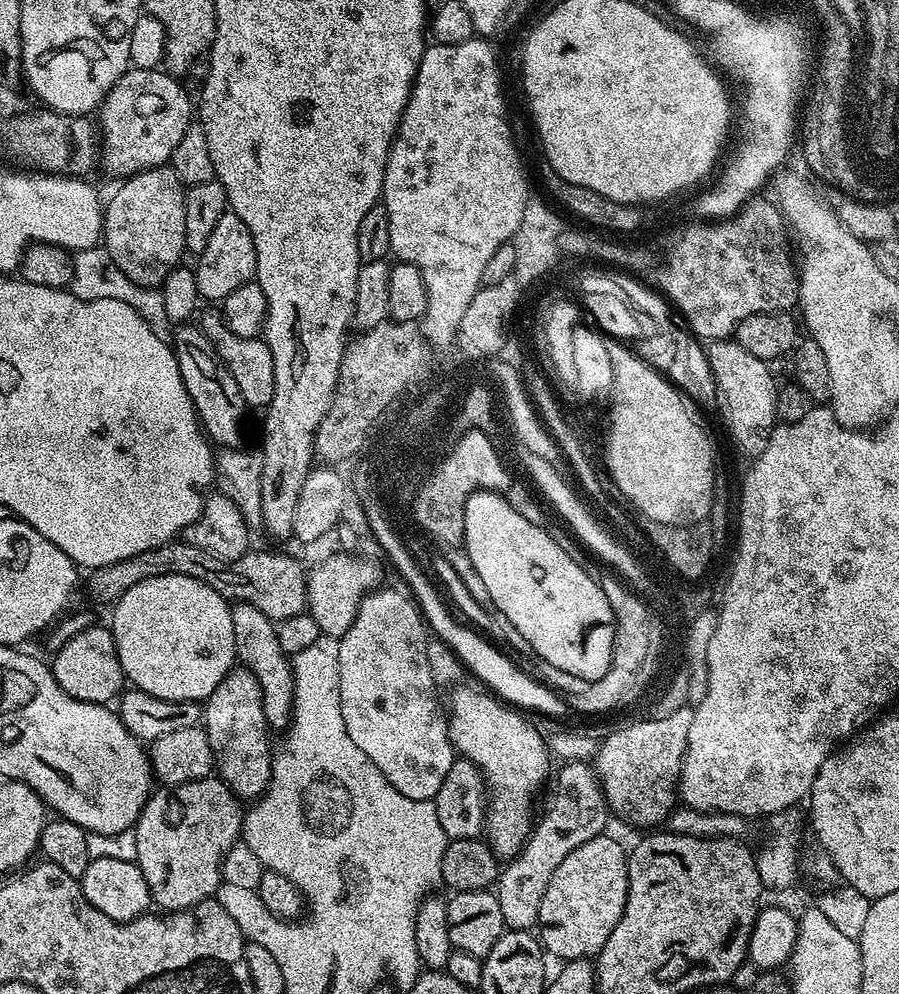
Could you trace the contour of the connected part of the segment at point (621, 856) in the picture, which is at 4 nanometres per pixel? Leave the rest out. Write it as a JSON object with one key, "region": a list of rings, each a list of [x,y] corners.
{"region":[[[601,834],[571,850],[559,863],[553,877],[550,878],[542,904],[538,909],[538,939],[549,957],[557,956],[557,961],[586,960],[595,958],[606,946],[606,938],[618,926],[622,910],[626,906],[628,893],[628,852],[614,837]]]}

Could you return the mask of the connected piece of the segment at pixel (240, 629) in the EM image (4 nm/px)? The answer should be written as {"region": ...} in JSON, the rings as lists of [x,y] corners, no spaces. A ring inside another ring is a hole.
{"region":[[[233,603],[230,622],[234,622],[234,646],[237,661],[249,668],[258,678],[258,686],[262,690],[262,710],[266,714],[266,722],[273,729],[287,729],[292,722],[292,699],[294,698],[294,678],[290,657],[278,646],[276,624],[269,620],[258,606]]]}

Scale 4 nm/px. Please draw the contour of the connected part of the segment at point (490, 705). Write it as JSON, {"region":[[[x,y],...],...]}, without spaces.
{"region":[[[476,688],[453,690],[452,712],[450,708],[447,713],[448,733],[453,749],[463,759],[471,760],[484,777],[488,847],[498,858],[511,858],[523,849],[529,835],[526,830],[534,824],[532,807],[548,776],[548,741],[545,733],[540,733],[523,711],[509,706],[491,691],[481,691]]]}

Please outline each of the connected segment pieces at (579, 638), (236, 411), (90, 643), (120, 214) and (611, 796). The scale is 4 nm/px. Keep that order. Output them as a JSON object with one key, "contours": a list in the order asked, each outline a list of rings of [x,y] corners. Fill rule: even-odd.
{"contours":[[[[477,490],[465,503],[464,549],[476,576],[492,599],[492,608],[501,612],[522,634],[527,647],[580,682],[607,677],[612,669],[612,657],[617,651],[615,614],[601,588],[601,581],[588,573],[589,569],[574,562],[551,537],[549,529],[534,525],[514,511],[506,496],[499,492]]],[[[184,322],[180,328],[171,333],[170,340],[174,345],[178,370],[182,374],[182,382],[196,408],[196,414],[211,443],[239,448],[244,441],[244,412],[246,405],[238,390],[238,382],[230,374],[228,367],[216,355],[214,346],[204,337],[204,332],[195,323]]],[[[95,626],[82,630],[58,649],[51,659],[50,667],[58,686],[66,690],[66,694],[82,702],[107,705],[115,701],[125,687],[124,671],[120,665],[116,643],[107,627]]],[[[171,166],[151,168],[145,172],[135,172],[123,181],[124,184],[112,197],[107,197],[104,208],[103,247],[107,248],[110,258],[114,258],[114,266],[143,288],[159,289],[175,268],[181,267],[183,256],[186,256],[186,210],[184,209],[185,185],[174,174]]],[[[687,706],[664,718],[636,720],[625,728],[614,729],[599,743],[594,769],[605,802],[615,815],[617,812],[622,819],[648,828],[644,830],[655,829],[669,819],[674,808],[674,782],[680,779],[680,767],[690,738],[690,722],[694,722],[695,713],[695,707]]]]}

